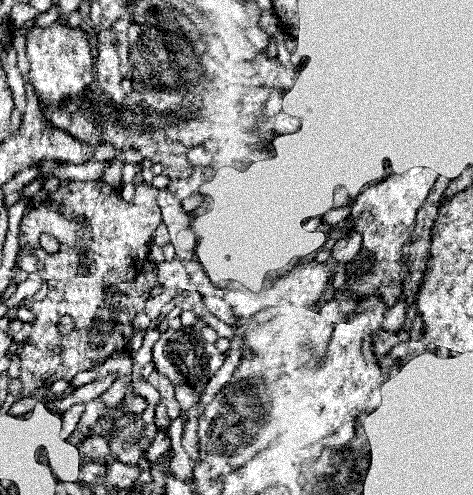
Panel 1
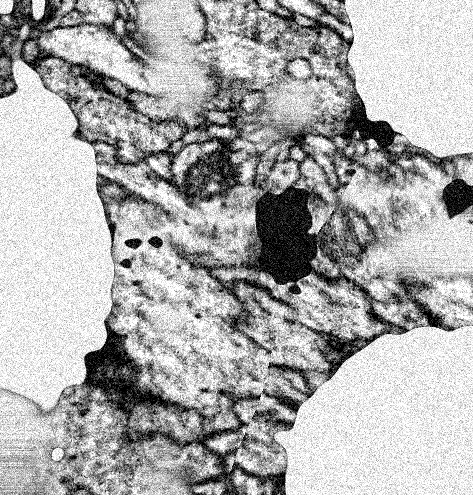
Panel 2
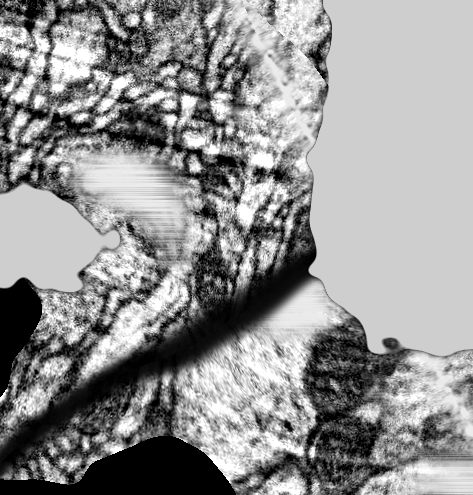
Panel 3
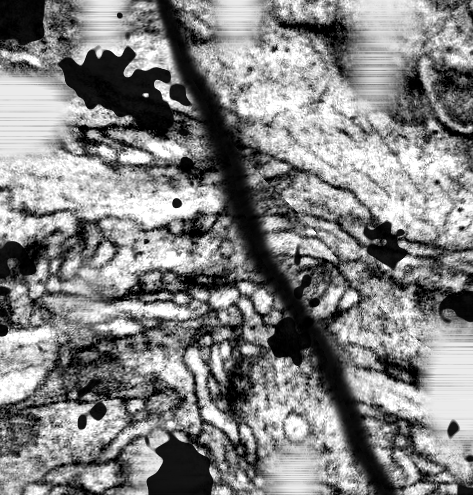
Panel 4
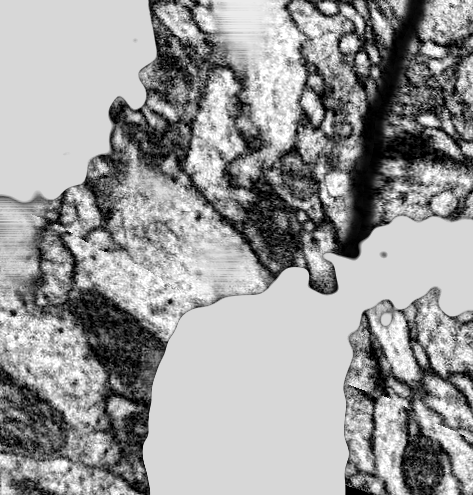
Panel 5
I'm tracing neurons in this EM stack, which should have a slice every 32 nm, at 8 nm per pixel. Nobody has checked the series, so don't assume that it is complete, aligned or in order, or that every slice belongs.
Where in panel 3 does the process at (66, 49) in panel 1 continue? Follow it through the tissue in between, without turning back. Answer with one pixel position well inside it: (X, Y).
(79, 42)

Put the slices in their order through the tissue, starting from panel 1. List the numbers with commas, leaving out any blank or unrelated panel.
1, 2, 4, 3, 5

